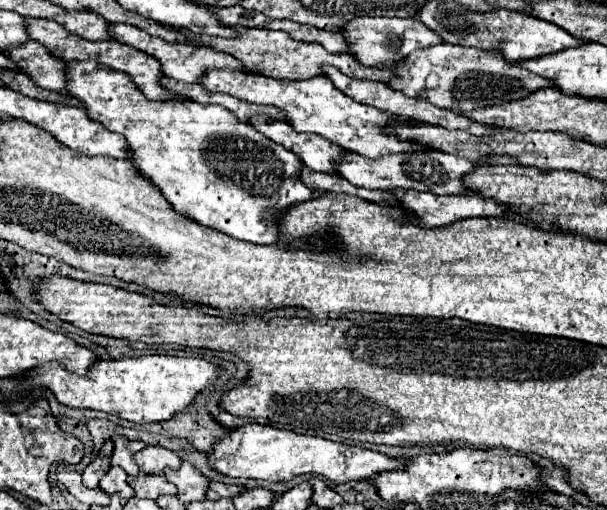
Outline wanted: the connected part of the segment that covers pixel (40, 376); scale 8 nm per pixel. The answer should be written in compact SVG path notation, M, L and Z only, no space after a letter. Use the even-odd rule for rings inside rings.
M144 355L144 357L132 357L132 359L110 359L110 361L100 361L92 367L92 371L88 375L76 375L68 369L64 369L64 365L60 365L58 361L52 363L44 363L36 369L30 371L30 383L22 385L24 391L28 391L28 387L48 387L54 391L56 399L68 407L74 409L98 409L98 411L106 411L112 413L120 419L128 419L132 423L150 423L150 421L168 421L174 415L182 413L188 405L194 403L196 395L200 391L204 391L208 385L212 385L218 377L222 375L222 367L216 363L210 363L206 359L198 359L198 357L172 357L172 355Z

